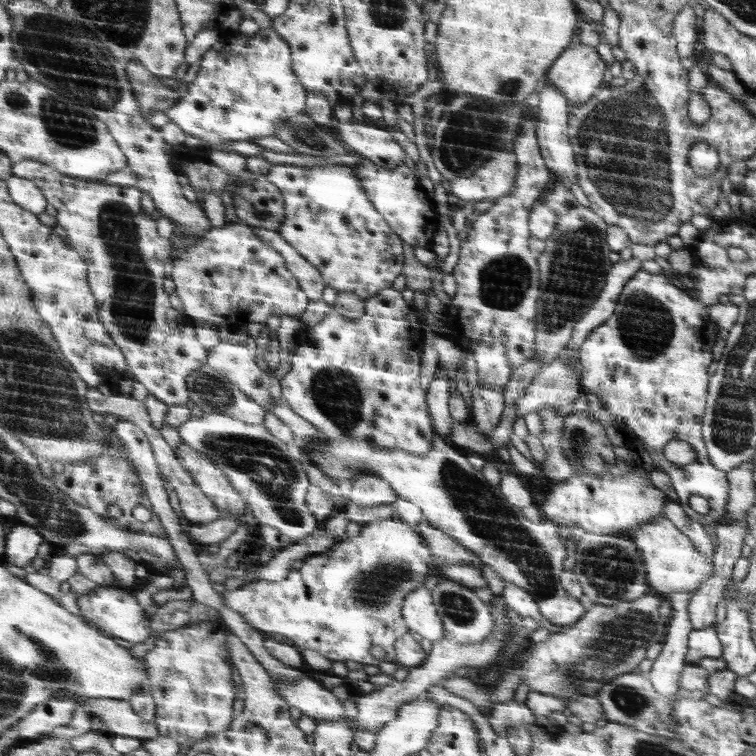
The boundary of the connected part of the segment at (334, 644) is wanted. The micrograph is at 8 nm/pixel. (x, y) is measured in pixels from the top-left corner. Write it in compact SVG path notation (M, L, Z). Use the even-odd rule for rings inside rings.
M396 518L392 520L394 522L386 519L386 522L365 523L358 536L341 540L324 554L310 556L300 569L292 569L282 580L272 582L260 579L234 591L226 591L223 593L225 605L241 614L248 624L262 633L281 634L293 640L300 651L314 650L332 662L353 660L363 665L395 662L395 642L410 631L403 618L402 604L413 590L424 586L428 577L433 576L436 562L432 550L414 527L396 522ZM374 645L386 650L385 659L371 656L370 648Z

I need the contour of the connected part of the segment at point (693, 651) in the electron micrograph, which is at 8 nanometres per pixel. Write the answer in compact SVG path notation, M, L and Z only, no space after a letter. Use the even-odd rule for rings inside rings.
M714 625L690 631L685 658L687 663L696 665L700 658L718 658L721 654L722 647Z

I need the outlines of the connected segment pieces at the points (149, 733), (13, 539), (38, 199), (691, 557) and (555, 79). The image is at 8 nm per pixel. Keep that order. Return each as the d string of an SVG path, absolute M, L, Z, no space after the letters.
M84 697L84 709L92 716L100 717L108 728L104 731L113 735L131 736L138 740L146 741L159 736L155 721L147 721L136 712L131 703L124 699L99 699Z
M19 523L12 529L7 539L6 563L24 568L40 554L40 546L45 537L34 526Z
M12 175L8 180L12 197L20 206L31 210L34 214L44 214L46 208L50 206L50 201L42 188L29 178L22 178Z
M663 514L636 528L632 534L633 542L643 554L644 566L647 567L648 582L656 594L667 595L673 592L694 592L714 573L712 558L703 556L696 550L688 536L667 519Z
M581 43L572 44L547 70L545 82L565 94L570 115L570 106L591 100L596 88L602 84L604 70L606 62L600 60L594 48Z

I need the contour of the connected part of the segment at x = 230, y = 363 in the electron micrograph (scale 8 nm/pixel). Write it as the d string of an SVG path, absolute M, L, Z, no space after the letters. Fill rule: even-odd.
M220 341L208 353L208 366L224 375L232 384L246 396L252 398L262 409L268 411L272 405L283 402L282 382L276 379L271 372L266 372L258 367L254 361L256 354L246 347L246 344L232 344Z

